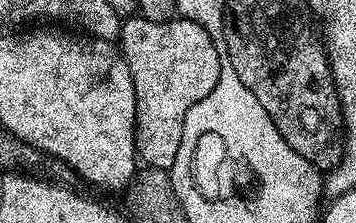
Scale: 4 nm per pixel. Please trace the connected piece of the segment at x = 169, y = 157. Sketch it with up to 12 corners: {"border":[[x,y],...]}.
{"border":[[129,17],[145,167],[179,154],[187,109],[221,79],[222,48],[193,19]]}

